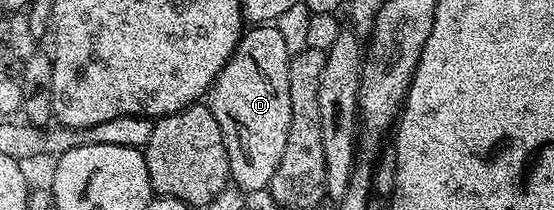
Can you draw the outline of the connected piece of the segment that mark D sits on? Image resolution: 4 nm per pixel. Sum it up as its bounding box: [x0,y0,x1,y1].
[206,25,290,192]

